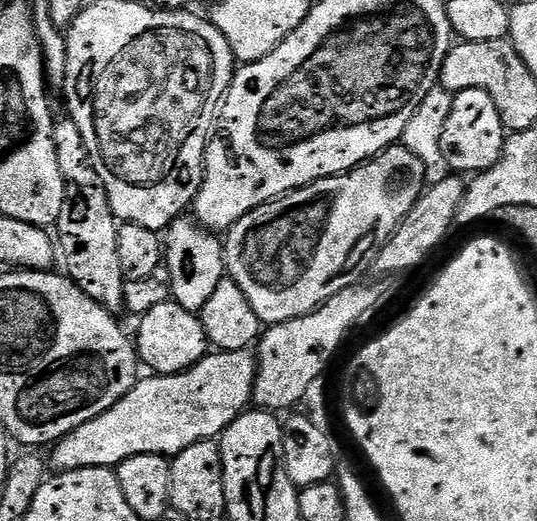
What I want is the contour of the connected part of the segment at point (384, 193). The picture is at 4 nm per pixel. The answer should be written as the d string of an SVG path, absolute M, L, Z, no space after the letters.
M394 145L368 159L360 167L353 168L352 171L344 171L341 175L320 179L311 185L300 187L298 191L288 191L286 195L280 195L278 199L273 199L270 203L264 203L251 209L251 213L247 213L247 217L243 217L236 225L229 228L223 239L228 278L235 280L239 289L243 289L247 301L251 301L251 309L255 309L262 324L286 323L295 317L310 315L312 311L323 306L328 299L335 297L335 293L353 286L354 283L360 283L366 278L365 270L369 271L374 266L381 247L392 238L399 224L411 213L412 207L416 205L418 199L425 195L426 190L423 161L419 161L419 157L415 157L415 153L411 153L403 145Z

